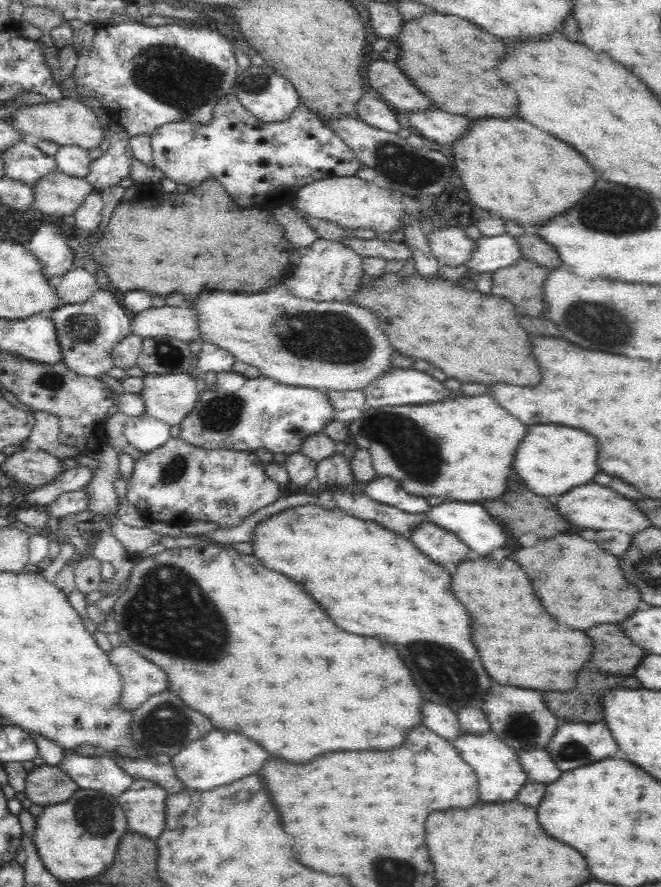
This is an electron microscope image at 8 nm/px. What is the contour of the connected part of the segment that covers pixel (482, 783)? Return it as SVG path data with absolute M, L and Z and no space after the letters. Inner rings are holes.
M486 731L480 734L458 733L451 741L456 748L458 756L474 768L478 780L478 798L482 802L506 802L516 796L517 788L527 781L517 754L505 740L500 739L496 733Z

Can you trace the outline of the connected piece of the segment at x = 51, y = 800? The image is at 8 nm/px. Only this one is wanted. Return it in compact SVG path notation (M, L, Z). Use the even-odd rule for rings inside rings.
M38 765L24 777L23 792L34 804L47 807L68 800L77 784L57 765Z

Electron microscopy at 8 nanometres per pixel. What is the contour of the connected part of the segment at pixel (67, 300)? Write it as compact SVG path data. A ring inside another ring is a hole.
M73 267L55 283L55 293L62 305L82 304L98 291L96 278L82 267Z

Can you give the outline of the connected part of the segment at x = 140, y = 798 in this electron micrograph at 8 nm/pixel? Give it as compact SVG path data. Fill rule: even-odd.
M133 780L117 797L127 827L149 839L158 838L165 823L164 803L167 792L150 780Z

